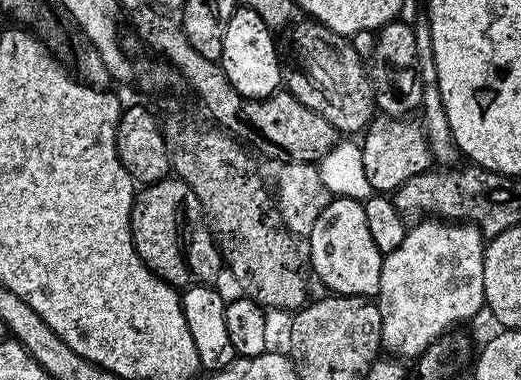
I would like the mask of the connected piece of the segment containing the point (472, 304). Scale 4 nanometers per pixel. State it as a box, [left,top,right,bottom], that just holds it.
[376,217,486,361]

